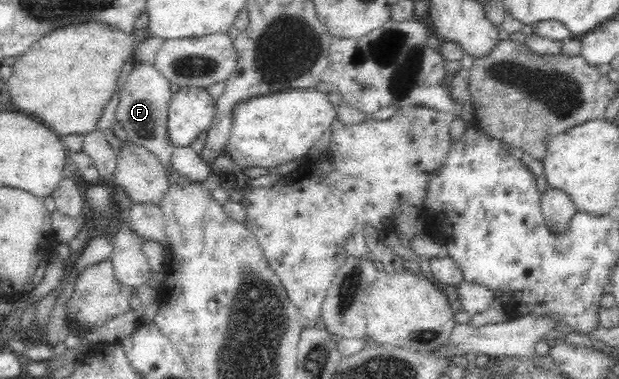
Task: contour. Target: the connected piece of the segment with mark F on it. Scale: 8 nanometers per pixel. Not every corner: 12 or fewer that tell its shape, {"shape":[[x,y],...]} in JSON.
{"shape":[[133,62],[115,118],[165,164],[170,81]]}

